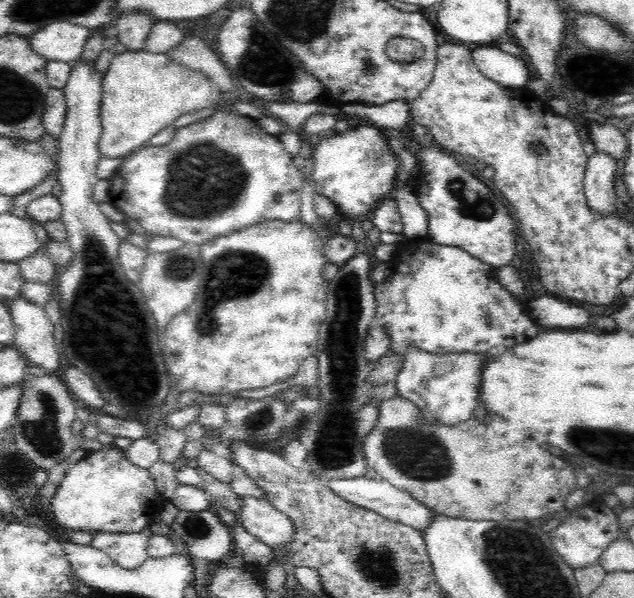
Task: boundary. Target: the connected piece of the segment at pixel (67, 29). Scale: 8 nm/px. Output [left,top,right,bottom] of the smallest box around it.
[30,22,92,63]

